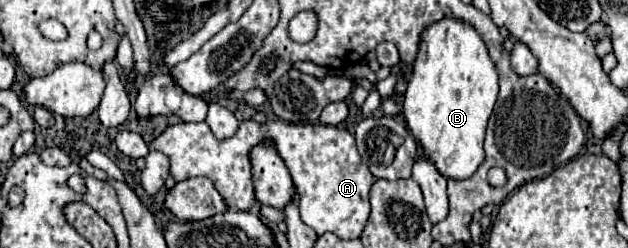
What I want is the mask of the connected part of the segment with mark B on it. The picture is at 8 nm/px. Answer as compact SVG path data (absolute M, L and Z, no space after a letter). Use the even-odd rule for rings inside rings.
M443 19L439 23L433 23L427 31L423 31L421 37L423 41L419 45L417 61L413 63L413 77L407 85L401 113L405 117L407 129L427 153L427 159L445 179L469 179L483 165L485 159L485 129L499 93L495 65L489 59L487 47L479 33L459 19Z

